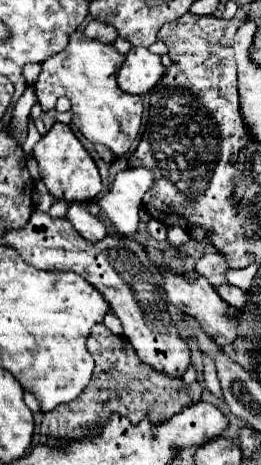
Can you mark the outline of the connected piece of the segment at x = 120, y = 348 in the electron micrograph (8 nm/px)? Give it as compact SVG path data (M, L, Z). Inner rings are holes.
M96 323L92 327L86 347L96 361L94 371L106 371L108 379L106 381L92 379L86 391L80 397L76 397L72 403L60 405L54 411L44 413L44 419L40 423L42 435L56 437L56 439L82 439L86 427L104 423L112 413L128 415L132 423L138 423L148 415L156 423L168 419L170 415L178 413L190 403L196 403L202 395L202 383L194 381L192 385L186 385L180 377L168 377L160 371L152 371L148 363L140 363L140 357L136 355L134 347L128 341L124 341L124 337L112 335L102 323ZM108 371L118 371L118 375Z

